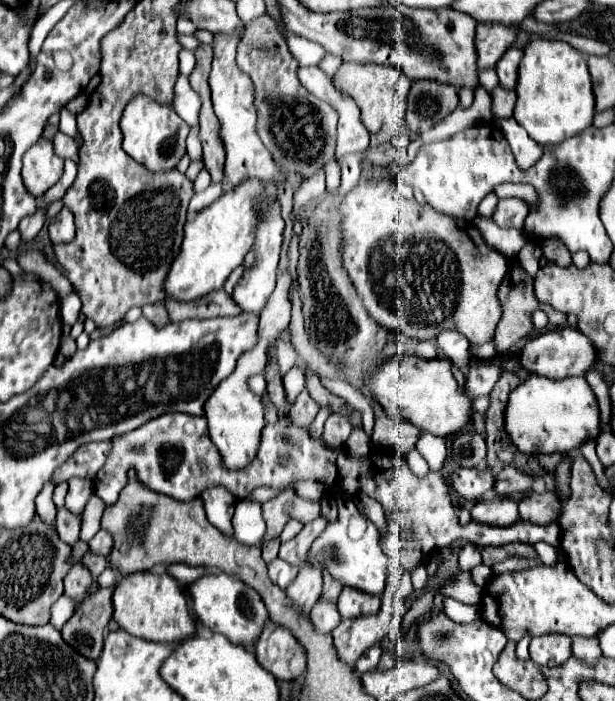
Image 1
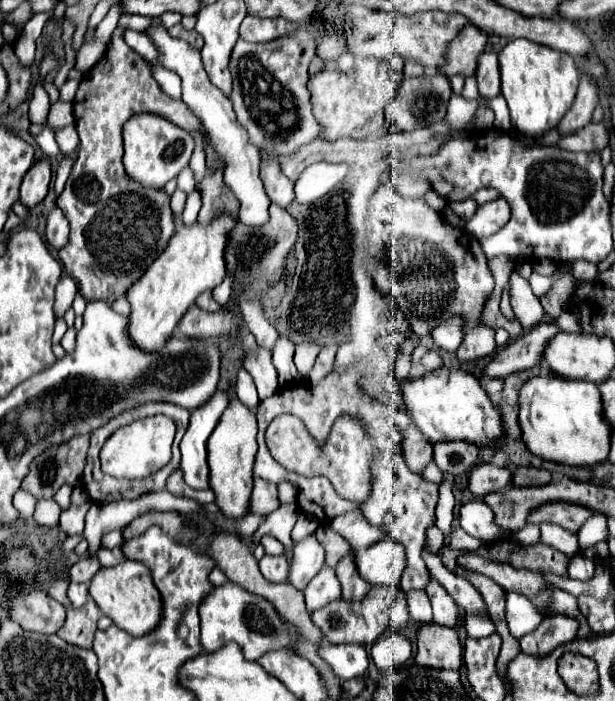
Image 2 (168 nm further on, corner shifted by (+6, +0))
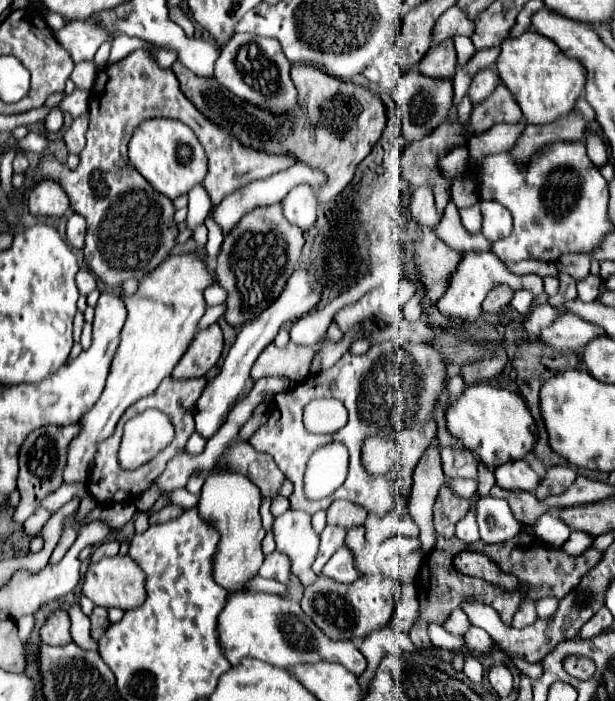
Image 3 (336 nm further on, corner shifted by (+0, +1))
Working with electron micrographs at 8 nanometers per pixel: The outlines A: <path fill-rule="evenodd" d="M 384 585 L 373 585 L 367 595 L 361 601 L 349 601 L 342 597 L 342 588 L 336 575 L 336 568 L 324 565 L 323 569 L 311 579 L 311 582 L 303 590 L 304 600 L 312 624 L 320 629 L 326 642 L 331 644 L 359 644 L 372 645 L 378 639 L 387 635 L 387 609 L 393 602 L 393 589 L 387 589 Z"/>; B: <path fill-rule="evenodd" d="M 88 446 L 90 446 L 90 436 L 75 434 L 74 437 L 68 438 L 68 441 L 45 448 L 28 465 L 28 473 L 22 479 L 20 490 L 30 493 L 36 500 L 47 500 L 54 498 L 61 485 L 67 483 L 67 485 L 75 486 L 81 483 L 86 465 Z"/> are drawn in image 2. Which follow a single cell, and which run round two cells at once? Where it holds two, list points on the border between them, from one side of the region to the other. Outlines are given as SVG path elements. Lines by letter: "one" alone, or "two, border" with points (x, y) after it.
A: two, border (341, 597), (338, 596), (323, 606), (309, 611)
B: one

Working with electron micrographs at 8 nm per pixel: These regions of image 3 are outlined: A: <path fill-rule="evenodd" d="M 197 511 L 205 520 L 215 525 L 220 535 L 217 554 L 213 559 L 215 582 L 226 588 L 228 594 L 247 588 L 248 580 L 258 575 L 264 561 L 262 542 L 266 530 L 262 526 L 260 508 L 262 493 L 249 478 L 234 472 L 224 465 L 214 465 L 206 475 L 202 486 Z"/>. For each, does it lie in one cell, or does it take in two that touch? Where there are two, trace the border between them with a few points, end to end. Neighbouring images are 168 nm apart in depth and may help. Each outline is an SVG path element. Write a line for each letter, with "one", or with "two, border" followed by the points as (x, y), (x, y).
A: one

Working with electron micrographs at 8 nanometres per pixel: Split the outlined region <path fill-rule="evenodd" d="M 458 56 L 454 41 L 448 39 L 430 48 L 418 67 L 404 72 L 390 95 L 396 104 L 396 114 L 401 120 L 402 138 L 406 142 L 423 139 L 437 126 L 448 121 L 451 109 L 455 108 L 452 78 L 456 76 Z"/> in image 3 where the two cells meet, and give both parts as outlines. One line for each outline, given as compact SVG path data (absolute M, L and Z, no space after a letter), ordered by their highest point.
M448 39L430 48L419 62L418 70L431 78L452 79L456 76L458 56L454 41Z
M418 67L404 72L390 95L396 104L396 114L403 125L402 138L406 142L423 139L437 126L448 121L451 109L455 108L452 79L424 76Z

